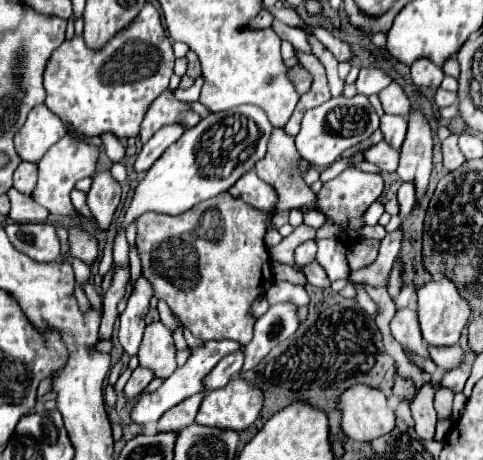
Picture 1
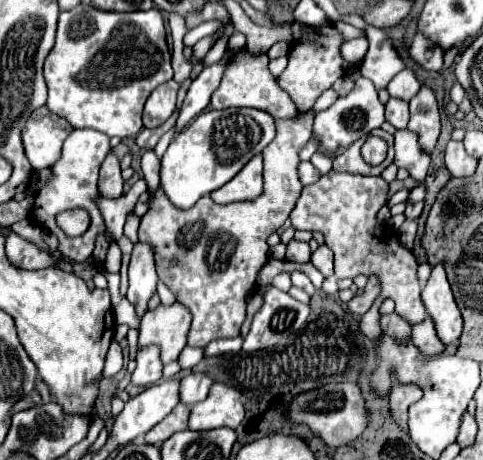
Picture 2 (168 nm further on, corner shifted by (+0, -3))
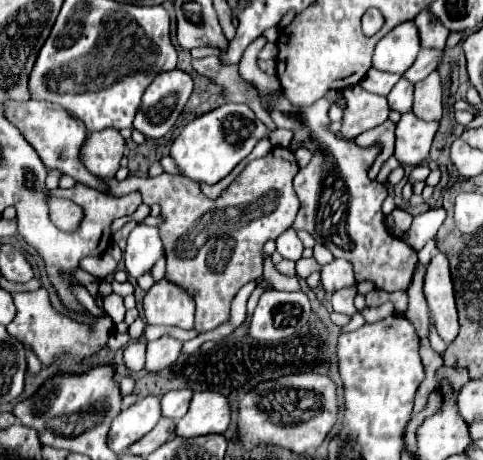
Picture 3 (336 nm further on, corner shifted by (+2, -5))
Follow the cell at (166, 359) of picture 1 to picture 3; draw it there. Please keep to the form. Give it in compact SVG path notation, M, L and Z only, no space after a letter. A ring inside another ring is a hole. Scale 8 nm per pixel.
M167 277L155 281L147 291L143 309L149 325L175 325L181 329L193 329L195 301L183 287Z

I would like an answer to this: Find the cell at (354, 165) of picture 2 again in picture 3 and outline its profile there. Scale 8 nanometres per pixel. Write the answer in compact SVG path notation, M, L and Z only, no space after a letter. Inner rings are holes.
M385 121L383 125L379 125L379 127L363 133L363 135L359 135L355 139L355 143L357 145L365 145L365 147L373 147L373 145L381 147L381 153L377 155L375 163L369 169L369 177L375 179L377 173L379 173L379 169L381 169L381 165L393 155L393 147L395 147L395 123Z

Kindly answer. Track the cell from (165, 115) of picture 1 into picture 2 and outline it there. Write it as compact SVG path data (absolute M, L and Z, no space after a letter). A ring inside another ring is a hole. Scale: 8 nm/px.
M167 81L167 83L159 85L159 89L155 89L155 93L151 93L151 97L147 99L145 109L143 109L143 125L147 129L159 127L161 123L165 123L171 117L171 113L175 111L177 89L179 89L179 83Z

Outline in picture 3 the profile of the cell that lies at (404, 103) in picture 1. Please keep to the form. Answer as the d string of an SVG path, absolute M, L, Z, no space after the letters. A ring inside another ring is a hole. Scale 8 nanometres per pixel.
M421 49L415 63L409 67L409 71L405 71L405 79L409 79L411 83L417 83L421 79L425 79L431 71L435 71L439 67L443 59L443 51L441 49Z

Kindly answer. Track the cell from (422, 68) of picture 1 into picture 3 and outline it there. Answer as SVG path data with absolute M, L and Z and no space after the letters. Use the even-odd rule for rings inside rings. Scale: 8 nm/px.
M423 9L417 19L415 19L421 35L421 47L445 47L449 29L435 17L431 15L429 9Z

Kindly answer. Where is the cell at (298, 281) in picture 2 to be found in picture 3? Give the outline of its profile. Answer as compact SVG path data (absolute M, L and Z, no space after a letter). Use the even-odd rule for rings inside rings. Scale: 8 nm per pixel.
M311 257L311 259L299 259L297 261L297 273L301 277L309 277L313 271L321 271L321 265Z

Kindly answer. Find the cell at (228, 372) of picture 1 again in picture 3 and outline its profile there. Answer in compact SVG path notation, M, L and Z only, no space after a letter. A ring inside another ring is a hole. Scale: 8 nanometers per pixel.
M169 391L163 399L161 399L161 415L169 417L173 421L181 419L189 407L189 399L191 399L191 391Z

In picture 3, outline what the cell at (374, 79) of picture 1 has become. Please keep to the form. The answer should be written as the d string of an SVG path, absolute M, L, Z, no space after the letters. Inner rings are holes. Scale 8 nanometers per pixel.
M413 21L399 23L377 43L373 55L373 67L403 75L417 59L419 49L421 41L417 25Z

